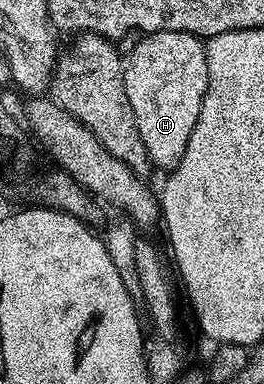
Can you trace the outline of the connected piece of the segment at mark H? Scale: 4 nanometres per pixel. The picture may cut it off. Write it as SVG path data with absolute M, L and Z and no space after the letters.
M158 30L154 34L150 34L139 39L141 42L132 50L132 55L127 55L126 65L124 66L124 83L126 84L126 96L130 100L130 108L134 108L134 120L138 124L138 132L142 132L142 142L146 144L146 152L148 153L151 165L168 166L174 168L182 160L182 156L186 156L186 144L190 144L190 134L194 132L194 126L198 124L198 116L202 108L202 102L208 92L208 48L205 39L197 34L190 32L182 32L181 30Z

